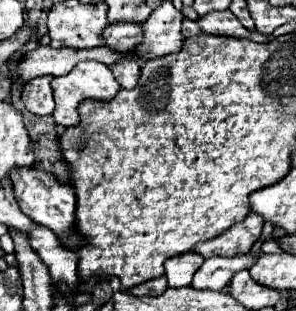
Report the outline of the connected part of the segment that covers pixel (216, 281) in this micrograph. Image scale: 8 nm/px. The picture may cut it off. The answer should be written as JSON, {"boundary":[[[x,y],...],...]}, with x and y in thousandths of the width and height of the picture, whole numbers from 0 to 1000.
{"boundary":[[[818,817],[818,823],[784,823],[784,830],[750,830],[750,823],[723,823],[703,830],[682,862],[655,881],[649,920],[662,932],[757,932],[770,900],[824,862],[845,862],[865,836],[878,830],[878,817],[865,830],[851,830],[845,817]]]}

